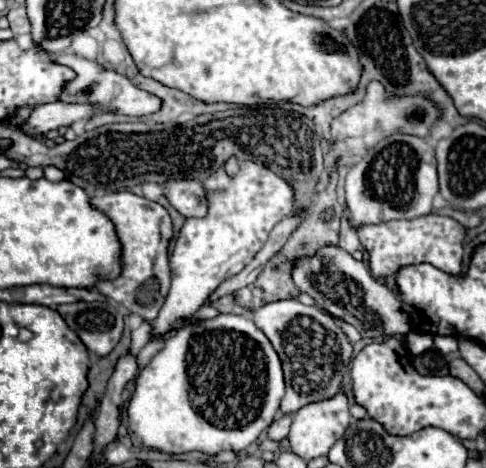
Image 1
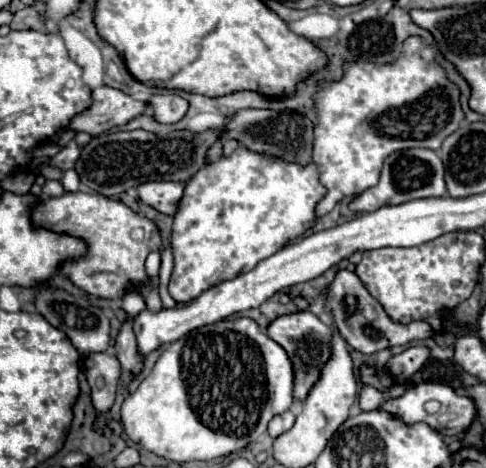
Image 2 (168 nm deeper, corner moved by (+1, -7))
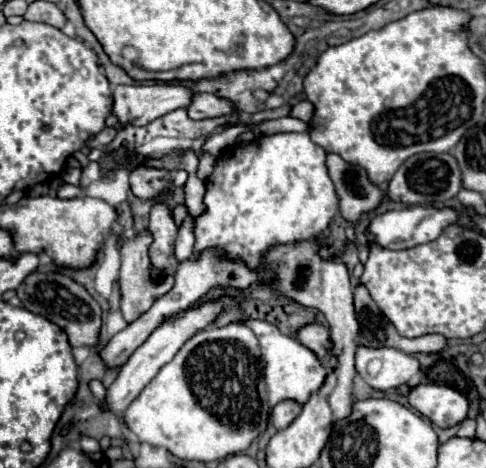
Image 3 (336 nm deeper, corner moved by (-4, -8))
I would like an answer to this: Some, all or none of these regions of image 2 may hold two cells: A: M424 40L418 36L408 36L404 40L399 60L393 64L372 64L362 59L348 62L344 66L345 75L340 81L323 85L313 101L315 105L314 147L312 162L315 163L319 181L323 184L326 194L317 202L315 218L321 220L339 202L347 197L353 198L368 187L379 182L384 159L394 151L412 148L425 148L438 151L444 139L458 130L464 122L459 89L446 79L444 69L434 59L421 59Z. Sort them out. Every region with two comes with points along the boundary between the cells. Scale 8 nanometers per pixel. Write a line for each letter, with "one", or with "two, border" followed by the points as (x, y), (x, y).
A: one

